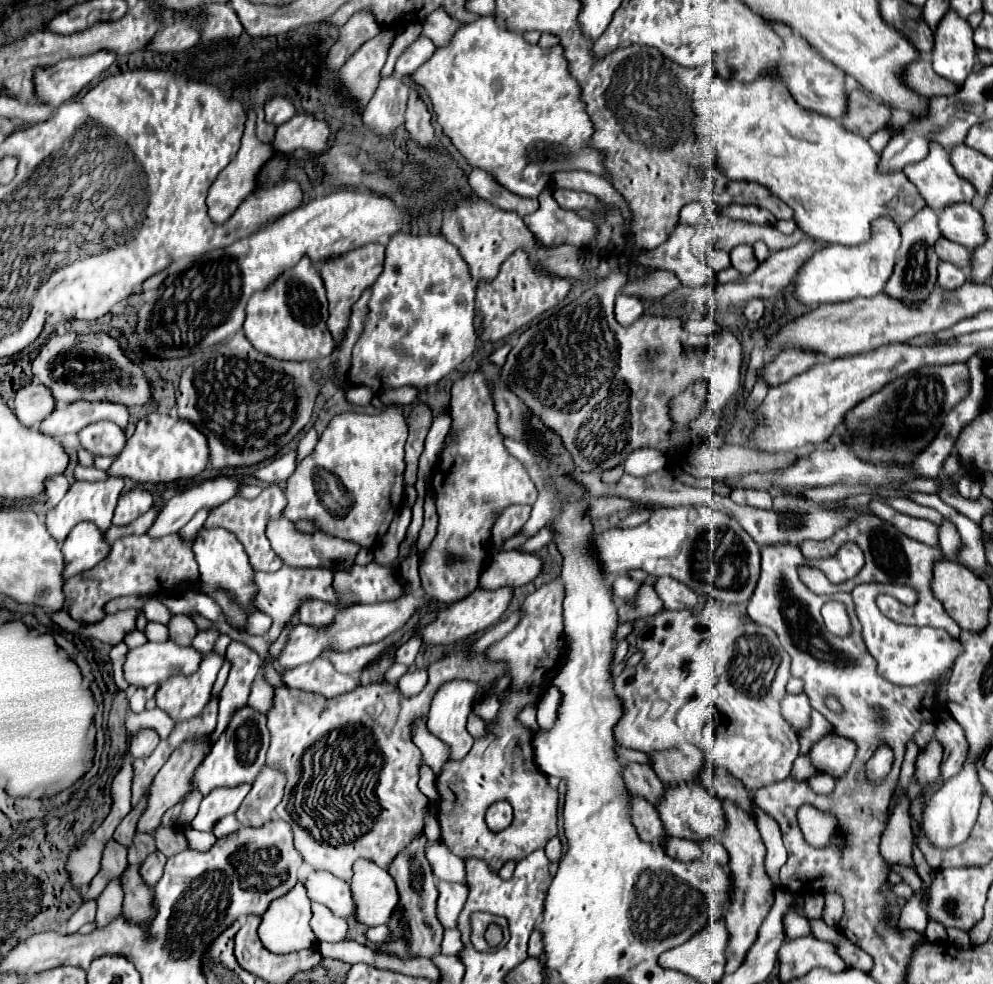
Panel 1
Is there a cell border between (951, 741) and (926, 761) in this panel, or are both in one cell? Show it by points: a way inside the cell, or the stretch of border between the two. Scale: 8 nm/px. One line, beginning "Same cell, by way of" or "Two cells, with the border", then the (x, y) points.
Two cells, with the border (933, 740), (939, 741), (940, 745), (943, 747), (943, 761), (940, 765), (941, 781)

